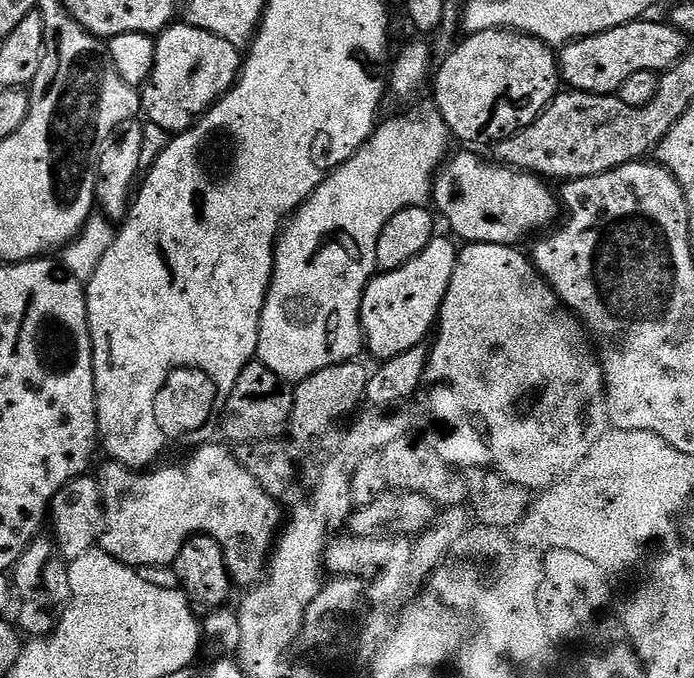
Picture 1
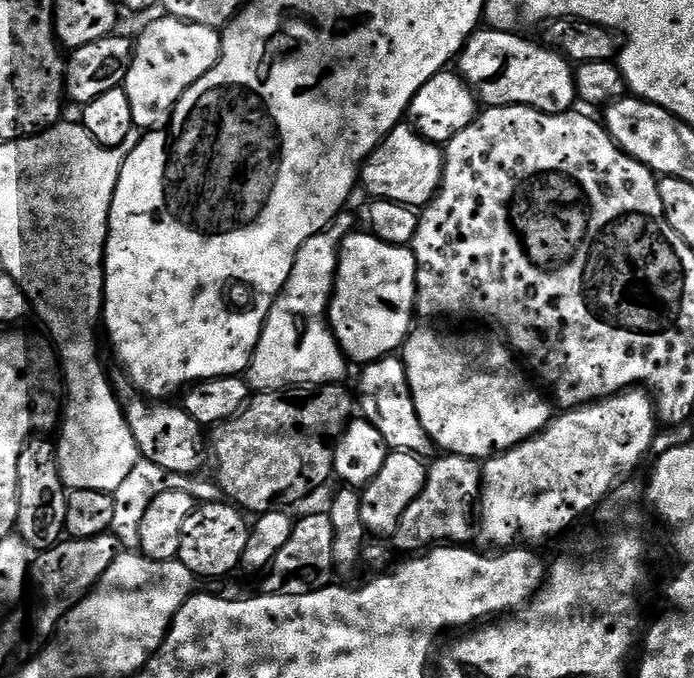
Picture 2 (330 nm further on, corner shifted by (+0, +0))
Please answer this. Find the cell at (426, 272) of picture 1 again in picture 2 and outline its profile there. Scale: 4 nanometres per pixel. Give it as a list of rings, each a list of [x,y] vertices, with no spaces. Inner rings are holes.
[[[367,231],[355,232],[345,236],[340,246],[340,264],[336,267],[336,286],[328,306],[328,323],[345,357],[349,361],[361,360],[361,365],[367,366],[373,360],[393,355],[413,331],[412,316],[417,315],[416,253],[411,247],[388,244]]]

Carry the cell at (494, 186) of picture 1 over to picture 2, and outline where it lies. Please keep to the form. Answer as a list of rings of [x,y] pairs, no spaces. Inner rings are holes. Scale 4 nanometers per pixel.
[[[401,122],[395,130],[380,144],[379,148],[368,156],[360,170],[359,183],[369,192],[369,197],[381,200],[393,200],[399,204],[408,204],[410,207],[420,210],[425,204],[431,204],[436,193],[440,191],[440,184],[444,181],[444,148],[431,140],[424,139],[411,123]]]

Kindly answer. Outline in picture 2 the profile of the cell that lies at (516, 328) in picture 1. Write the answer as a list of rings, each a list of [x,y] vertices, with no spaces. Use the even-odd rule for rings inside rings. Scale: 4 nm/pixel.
[[[417,327],[404,341],[402,359],[414,398],[414,410],[437,449],[444,448],[440,450],[453,456],[469,456],[471,460],[483,462],[490,456],[499,456],[501,452],[517,448],[552,423],[554,411],[549,397],[532,388],[531,382],[524,377],[525,369],[516,365],[517,357],[503,339],[495,340],[492,336],[443,336],[432,329],[435,327],[424,327],[428,328]]]

